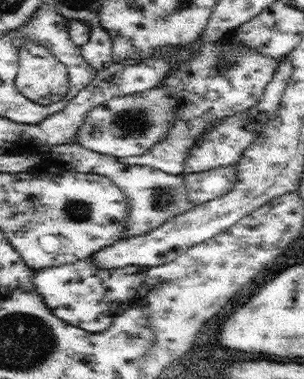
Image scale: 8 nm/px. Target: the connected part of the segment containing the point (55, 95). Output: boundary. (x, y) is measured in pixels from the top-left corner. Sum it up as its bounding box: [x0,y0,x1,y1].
[16,41,68,105]

